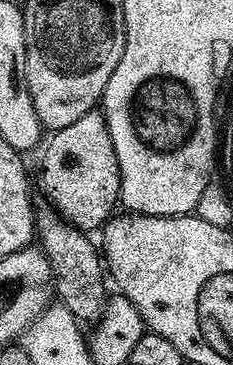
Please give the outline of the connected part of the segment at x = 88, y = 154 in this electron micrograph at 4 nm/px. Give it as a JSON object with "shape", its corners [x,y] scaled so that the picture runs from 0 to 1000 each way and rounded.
{"shape":[[[433,304],[365,310],[326,326],[326,337],[227,356],[210,375],[193,389],[197,411],[193,397],[176,411],[193,548],[292,614],[356,633],[433,630],[515,551],[515,447],[498,447],[498,403],[481,403],[464,370],[455,318]]]}

